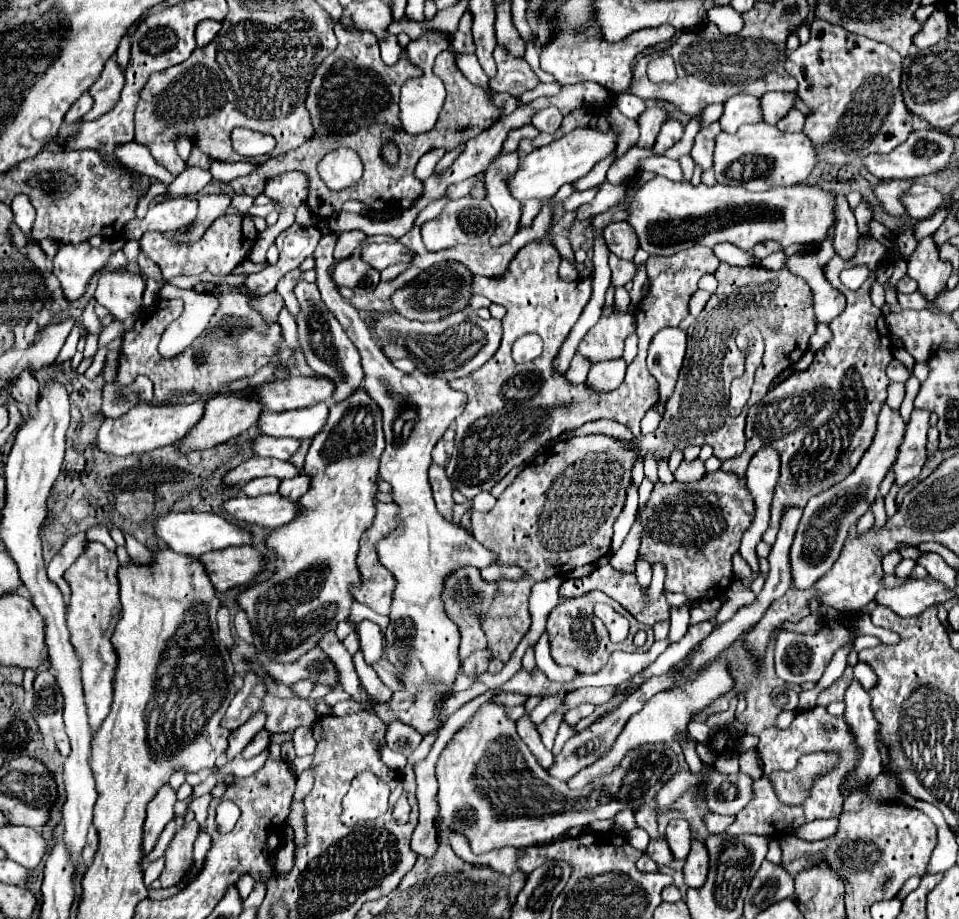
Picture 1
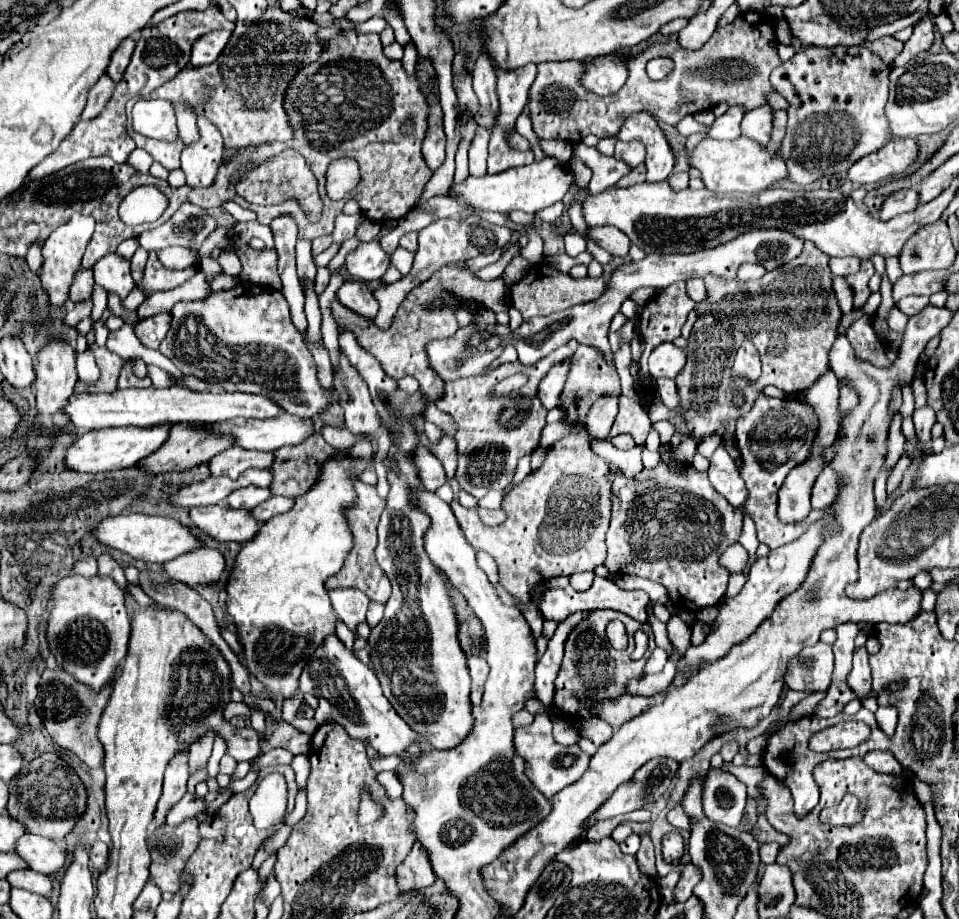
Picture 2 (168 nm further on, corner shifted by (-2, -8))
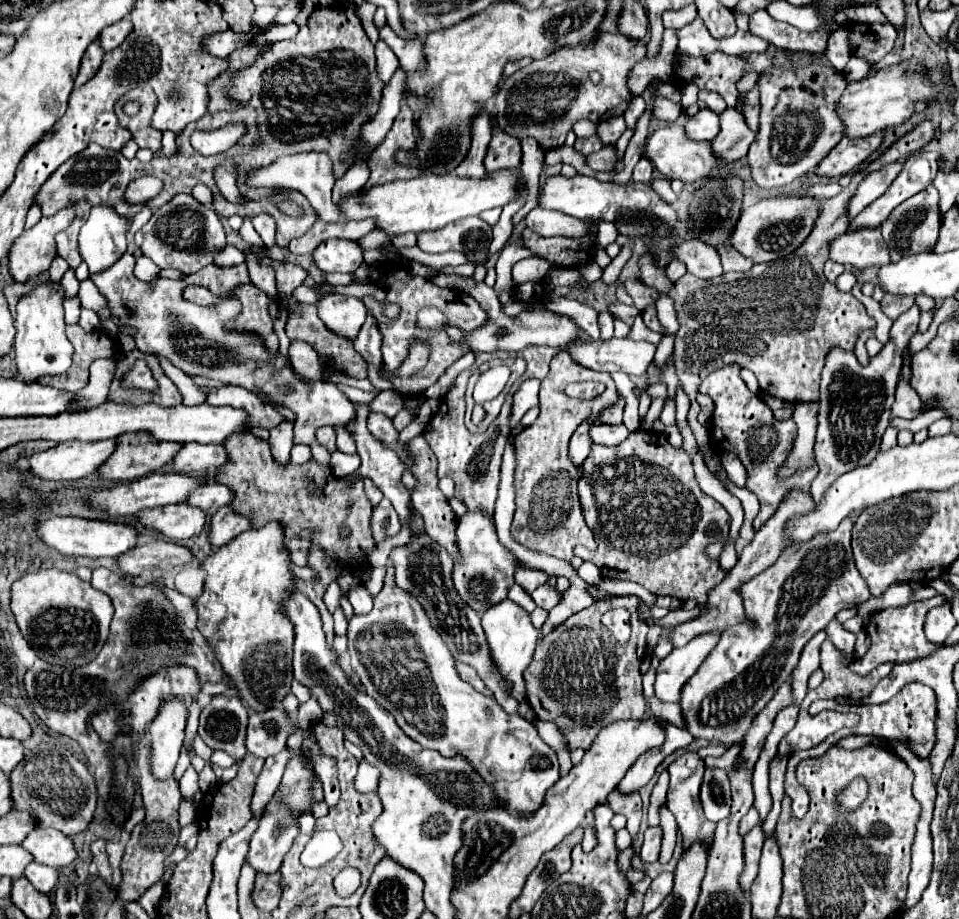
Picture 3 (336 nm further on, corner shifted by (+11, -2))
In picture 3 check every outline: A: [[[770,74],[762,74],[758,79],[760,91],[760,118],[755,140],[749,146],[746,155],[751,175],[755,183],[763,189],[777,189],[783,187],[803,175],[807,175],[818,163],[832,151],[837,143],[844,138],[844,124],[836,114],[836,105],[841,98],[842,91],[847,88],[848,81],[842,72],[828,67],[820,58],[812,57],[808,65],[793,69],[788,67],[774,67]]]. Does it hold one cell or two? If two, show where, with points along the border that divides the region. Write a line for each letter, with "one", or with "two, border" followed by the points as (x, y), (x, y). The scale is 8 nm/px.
A: one

